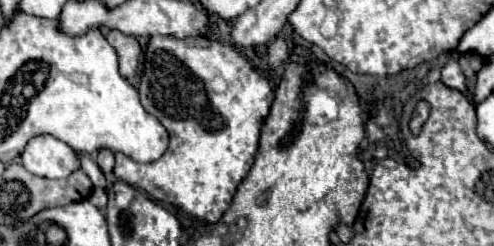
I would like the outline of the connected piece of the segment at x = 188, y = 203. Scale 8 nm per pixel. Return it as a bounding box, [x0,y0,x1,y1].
[116,36,274,224]

